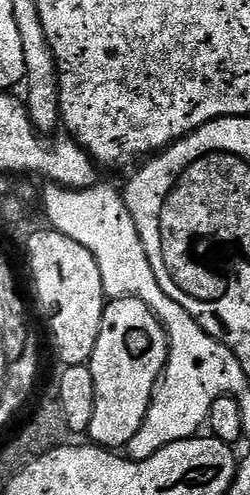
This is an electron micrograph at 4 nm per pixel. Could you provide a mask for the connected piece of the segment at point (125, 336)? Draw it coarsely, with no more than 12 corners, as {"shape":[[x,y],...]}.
{"shape":[[142,300],[107,301],[88,363],[87,435],[118,450],[165,371],[166,330]]}

